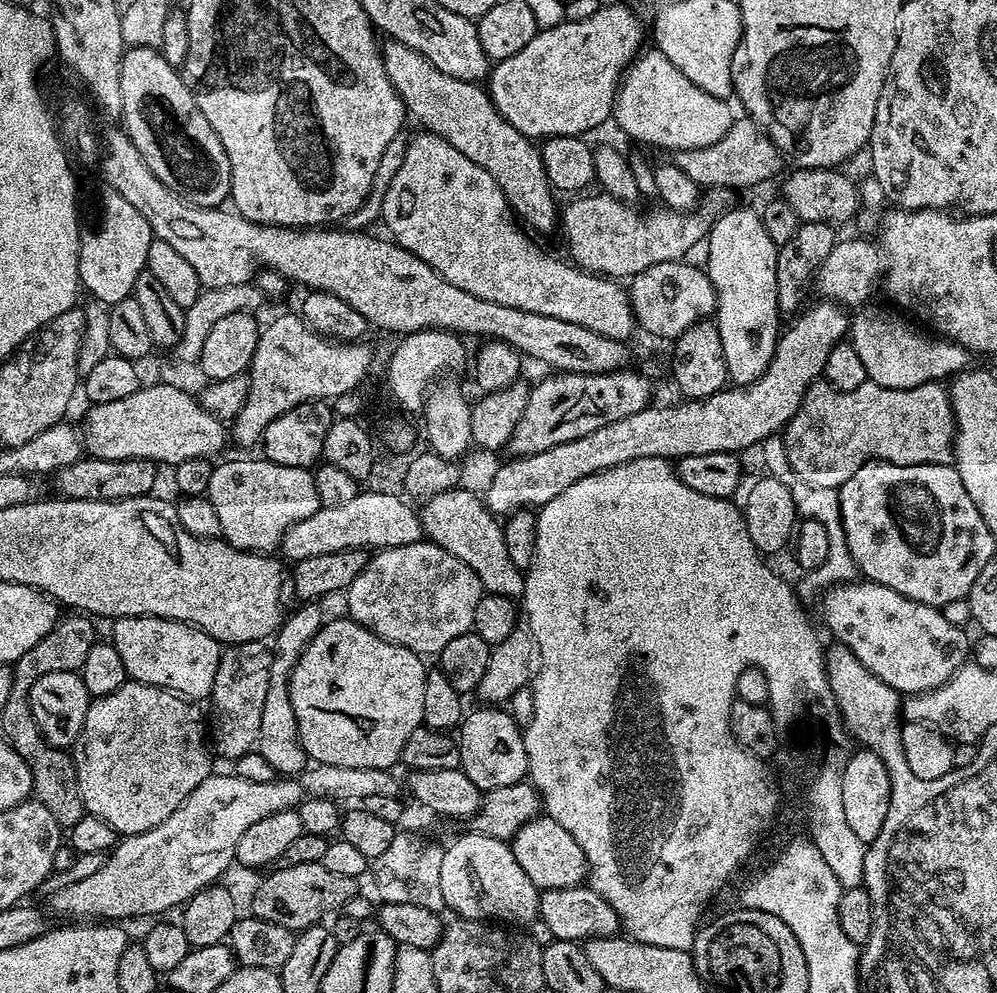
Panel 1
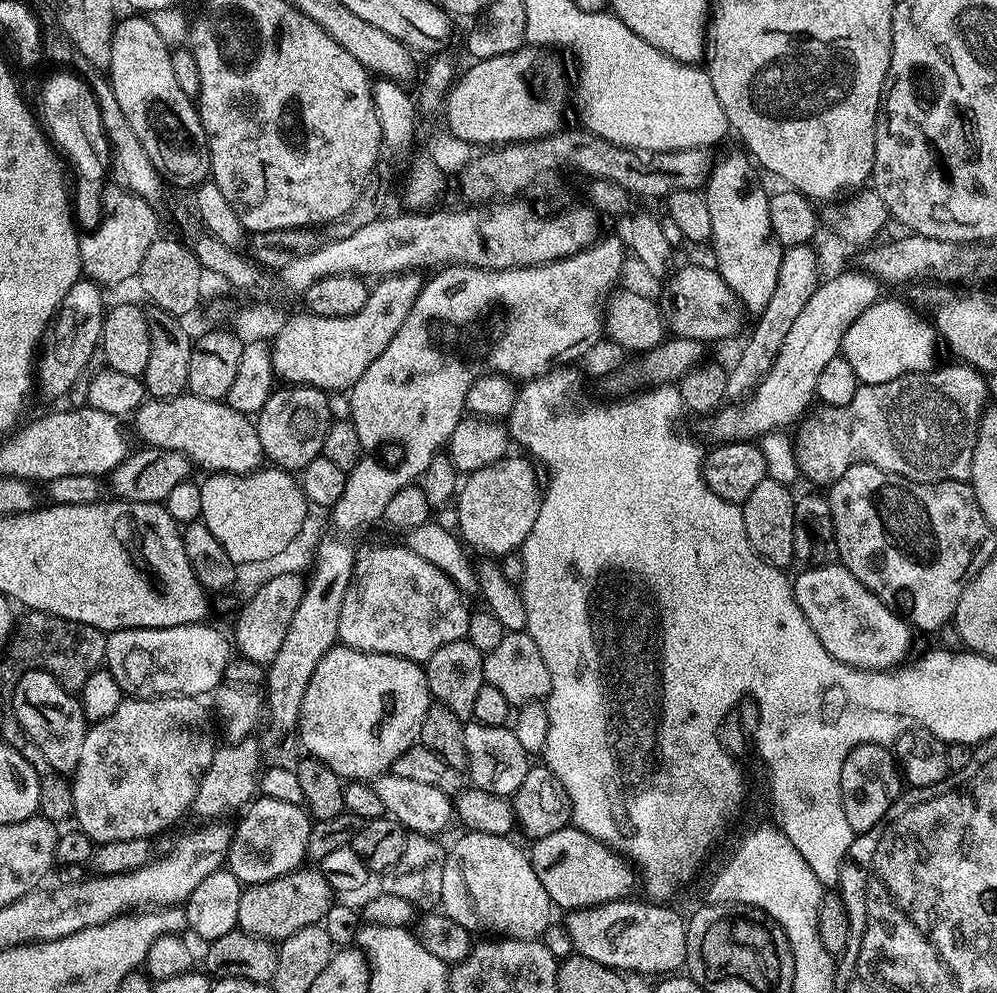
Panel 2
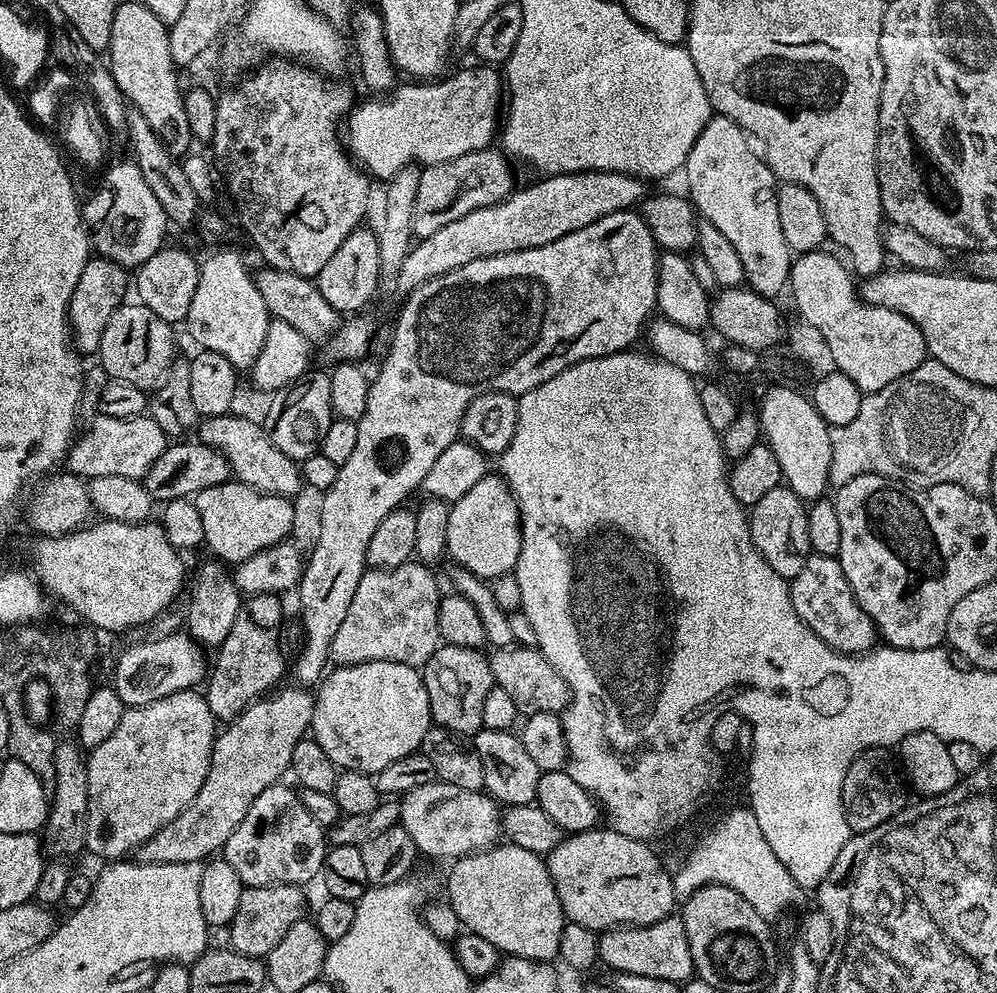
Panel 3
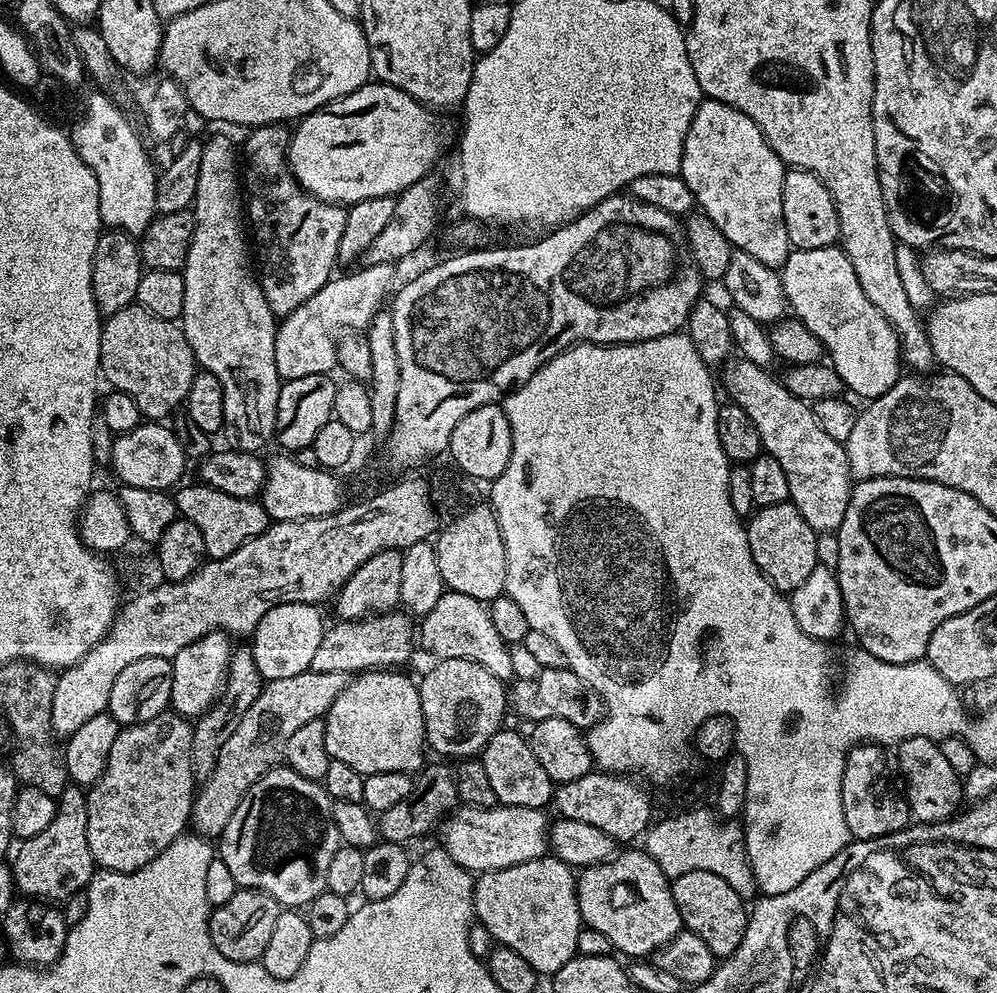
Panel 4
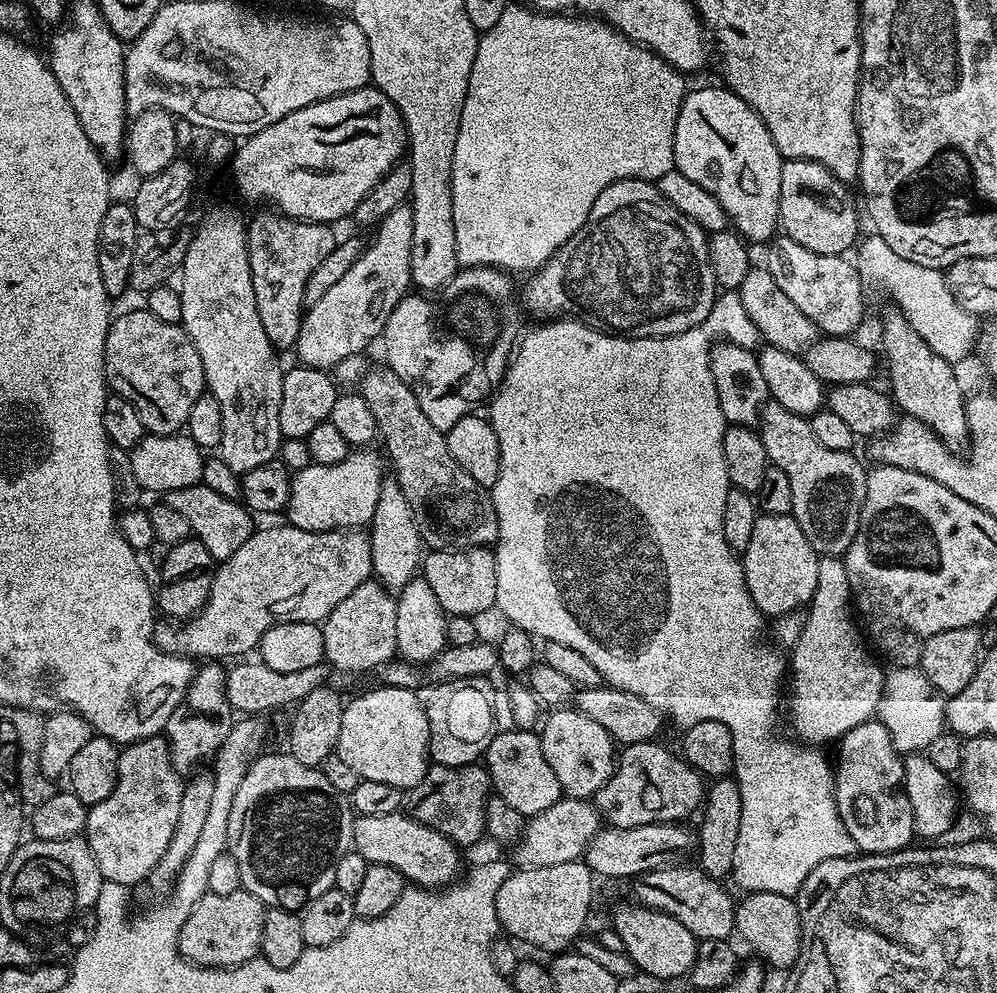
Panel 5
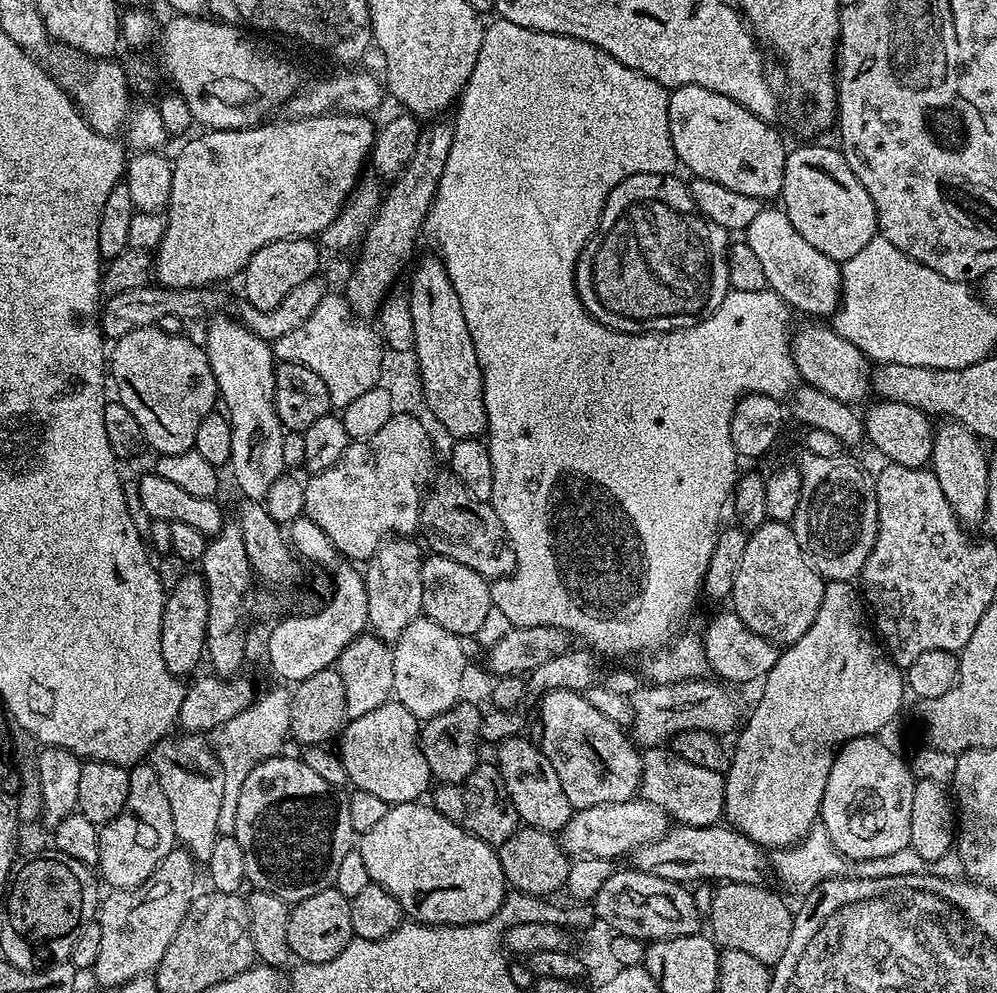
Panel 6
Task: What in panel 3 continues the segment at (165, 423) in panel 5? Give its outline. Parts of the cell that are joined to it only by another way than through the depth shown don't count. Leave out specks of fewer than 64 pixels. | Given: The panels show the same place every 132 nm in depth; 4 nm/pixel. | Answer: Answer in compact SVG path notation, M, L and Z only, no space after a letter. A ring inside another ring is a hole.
M125 302L118 310L114 310L114 314L110 314L110 322L106 322L106 331L102 333L98 363L111 379L152 390L164 379L172 361L177 359L176 340L172 337L174 328L158 318L146 305L141 302L133 303Z

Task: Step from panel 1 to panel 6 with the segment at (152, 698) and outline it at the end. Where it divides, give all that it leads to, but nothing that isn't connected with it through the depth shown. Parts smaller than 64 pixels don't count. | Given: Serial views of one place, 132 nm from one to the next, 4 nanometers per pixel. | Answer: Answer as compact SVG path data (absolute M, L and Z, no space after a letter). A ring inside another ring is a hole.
M151 763L131 765L128 777L130 794L126 794L126 806L122 814L100 828L98 872L109 889L142 886L142 882L154 874L162 858L166 858L166 854L170 854L170 850L178 844L170 802L158 783L158 774L154 774Z

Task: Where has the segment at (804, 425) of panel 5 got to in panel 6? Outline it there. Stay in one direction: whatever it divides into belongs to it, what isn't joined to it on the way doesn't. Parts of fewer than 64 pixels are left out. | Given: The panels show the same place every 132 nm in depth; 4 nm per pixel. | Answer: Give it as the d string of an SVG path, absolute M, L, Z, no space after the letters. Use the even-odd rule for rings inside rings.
M801 451L798 467L802 474L802 498L798 498L798 510L791 520L792 532L798 538L798 546L802 546L805 556L812 562L812 567L829 580L855 581L864 568L866 558L870 558L870 550L878 534L878 502L876 486L871 475L864 473L864 468L848 454L838 458L822 458L818 454Z

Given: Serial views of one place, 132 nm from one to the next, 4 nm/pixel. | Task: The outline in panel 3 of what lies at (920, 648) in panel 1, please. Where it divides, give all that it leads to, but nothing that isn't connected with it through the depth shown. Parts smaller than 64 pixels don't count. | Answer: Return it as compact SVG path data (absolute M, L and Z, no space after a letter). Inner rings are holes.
M809 556L806 566L802 566L802 574L790 582L790 595L798 618L802 618L802 622L806 622L806 626L810 626L810 630L836 652L855 656L869 651L877 643L874 622L858 606L854 590L850 590L850 582L846 582L846 574L837 557Z

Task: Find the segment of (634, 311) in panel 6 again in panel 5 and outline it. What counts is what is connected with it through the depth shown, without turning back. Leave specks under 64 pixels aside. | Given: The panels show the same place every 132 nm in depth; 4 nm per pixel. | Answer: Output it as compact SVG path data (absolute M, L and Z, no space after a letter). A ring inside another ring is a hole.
M619 180L606 186L606 190L602 190L602 194L598 194L584 225L544 265L527 277L528 285L524 288L524 304L534 315L540 316L536 318L564 318L571 313L568 311L571 310L572 304L584 304L584 313L582 313L584 323L609 334L621 336L682 334L705 320L718 295L716 275L710 266L708 257L708 238L709 233L703 232L690 218L686 218L686 214L682 214L678 210L674 210L674 206L670 206L670 202L660 193L659 187L655 183L646 180Z

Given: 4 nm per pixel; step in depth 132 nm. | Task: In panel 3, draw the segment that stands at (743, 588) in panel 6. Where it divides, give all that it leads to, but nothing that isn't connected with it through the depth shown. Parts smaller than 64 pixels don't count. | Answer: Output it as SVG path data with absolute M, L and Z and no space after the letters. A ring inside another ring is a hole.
M787 486L770 490L750 508L748 529L754 546L762 554L762 558L770 562L770 570L774 570L783 580L789 582L798 574L802 574L802 566L806 566L809 556L813 555L810 534L806 527L807 517L805 501Z

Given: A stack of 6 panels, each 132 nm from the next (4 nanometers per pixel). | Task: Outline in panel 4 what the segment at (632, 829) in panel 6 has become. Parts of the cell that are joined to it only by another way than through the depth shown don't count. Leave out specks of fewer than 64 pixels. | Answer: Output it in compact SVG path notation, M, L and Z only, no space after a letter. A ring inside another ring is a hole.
M497 803L495 808L457 807L438 829L439 843L467 872L479 874L518 866L545 855L549 851L549 813L543 808L510 806Z

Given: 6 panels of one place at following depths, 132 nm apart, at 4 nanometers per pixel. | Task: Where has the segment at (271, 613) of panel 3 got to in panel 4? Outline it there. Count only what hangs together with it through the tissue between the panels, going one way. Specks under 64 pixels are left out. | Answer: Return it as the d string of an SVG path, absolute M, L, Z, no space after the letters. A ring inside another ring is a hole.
M237 647L232 654L232 660L228 664L228 679L224 682L224 691L220 693L220 699L212 703L212 709L204 712L194 724L192 741L190 742L190 762L192 763L192 775L197 781L202 782L210 778L214 770L214 762L218 762L218 753L222 750L230 734L242 722L242 714L254 706L258 694L262 691L262 681L258 674L258 666L254 666L254 658L247 647Z

